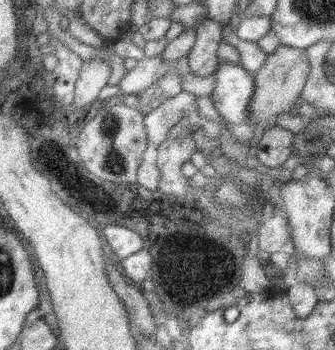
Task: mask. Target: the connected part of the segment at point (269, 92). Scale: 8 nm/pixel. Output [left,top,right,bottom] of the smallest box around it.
[241,45,310,145]

